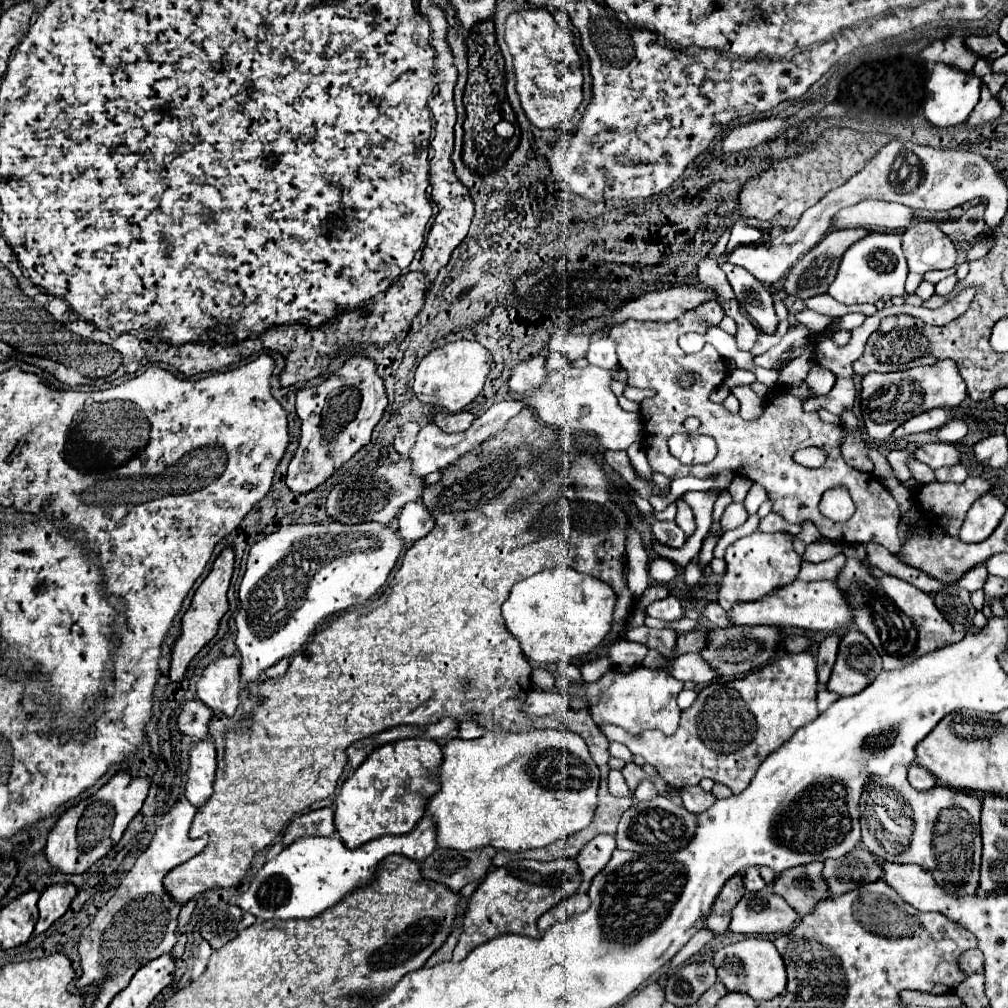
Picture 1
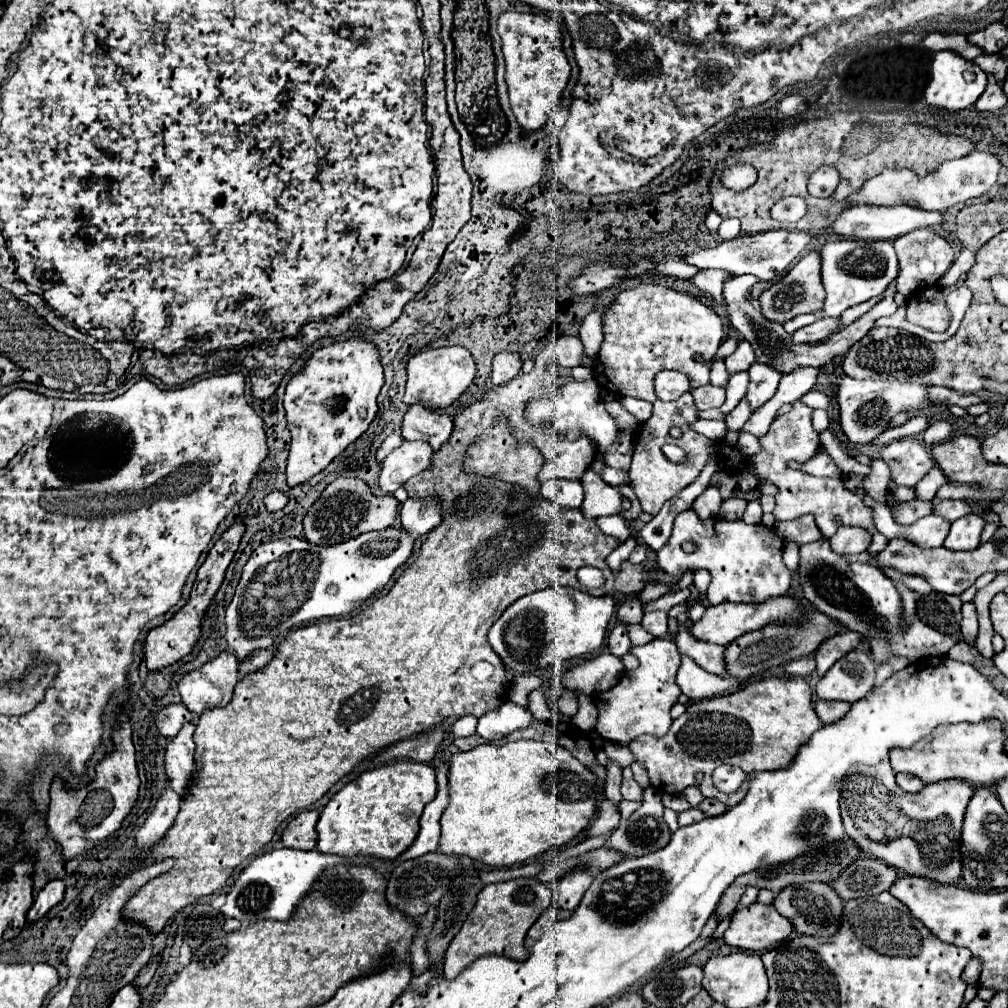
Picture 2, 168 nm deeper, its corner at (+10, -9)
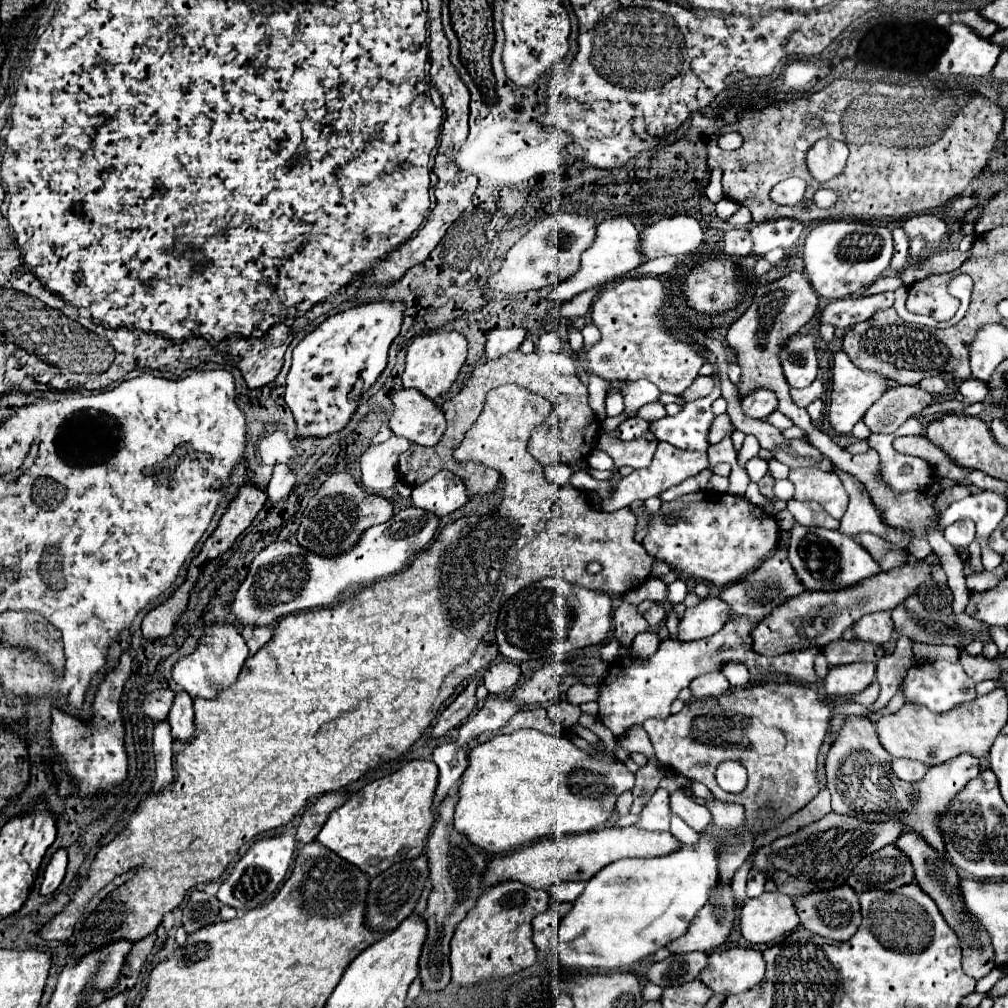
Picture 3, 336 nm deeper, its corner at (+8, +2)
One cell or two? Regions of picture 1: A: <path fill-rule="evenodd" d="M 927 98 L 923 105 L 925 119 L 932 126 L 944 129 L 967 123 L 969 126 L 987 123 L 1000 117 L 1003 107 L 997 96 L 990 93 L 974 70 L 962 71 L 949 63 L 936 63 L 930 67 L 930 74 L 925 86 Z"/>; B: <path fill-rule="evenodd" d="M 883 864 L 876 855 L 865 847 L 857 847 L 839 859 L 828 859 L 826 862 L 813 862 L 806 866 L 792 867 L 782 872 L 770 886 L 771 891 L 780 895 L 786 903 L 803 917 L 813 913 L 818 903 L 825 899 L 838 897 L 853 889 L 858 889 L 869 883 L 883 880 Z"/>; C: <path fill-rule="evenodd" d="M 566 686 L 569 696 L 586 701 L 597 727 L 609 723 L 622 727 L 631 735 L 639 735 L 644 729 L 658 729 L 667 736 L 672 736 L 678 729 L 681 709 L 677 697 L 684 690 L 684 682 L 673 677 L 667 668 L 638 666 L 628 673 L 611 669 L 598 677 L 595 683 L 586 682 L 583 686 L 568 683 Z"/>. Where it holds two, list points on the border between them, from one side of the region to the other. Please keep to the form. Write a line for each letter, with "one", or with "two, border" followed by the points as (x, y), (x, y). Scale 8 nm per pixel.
A: two, border (983, 86), (980, 89), (977, 102), (969, 113), (967, 122)
B: two, border (823, 862), (822, 876), (831, 897)
C: one

